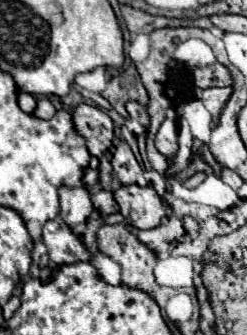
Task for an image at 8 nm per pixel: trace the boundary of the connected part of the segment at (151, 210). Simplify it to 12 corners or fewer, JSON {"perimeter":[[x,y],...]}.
{"perimeter":[[123,185],[113,195],[137,229],[153,229],[169,205],[151,185]]}

